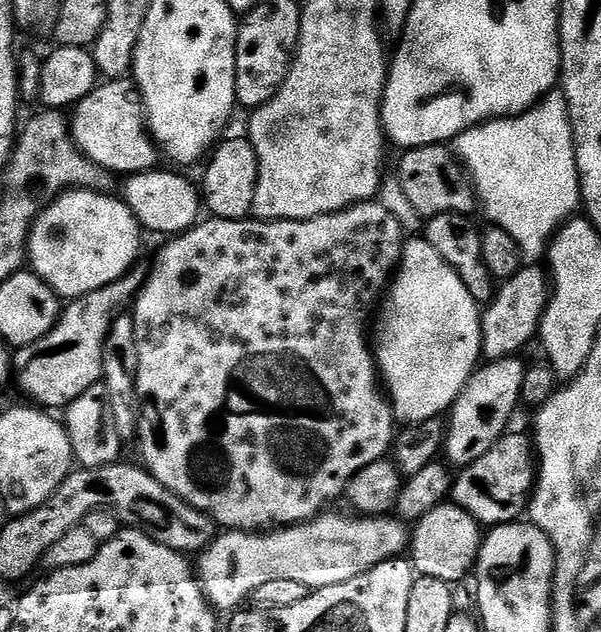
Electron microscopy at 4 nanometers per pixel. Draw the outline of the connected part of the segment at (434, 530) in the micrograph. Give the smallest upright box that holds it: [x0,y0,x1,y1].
[410,503,482,583]

